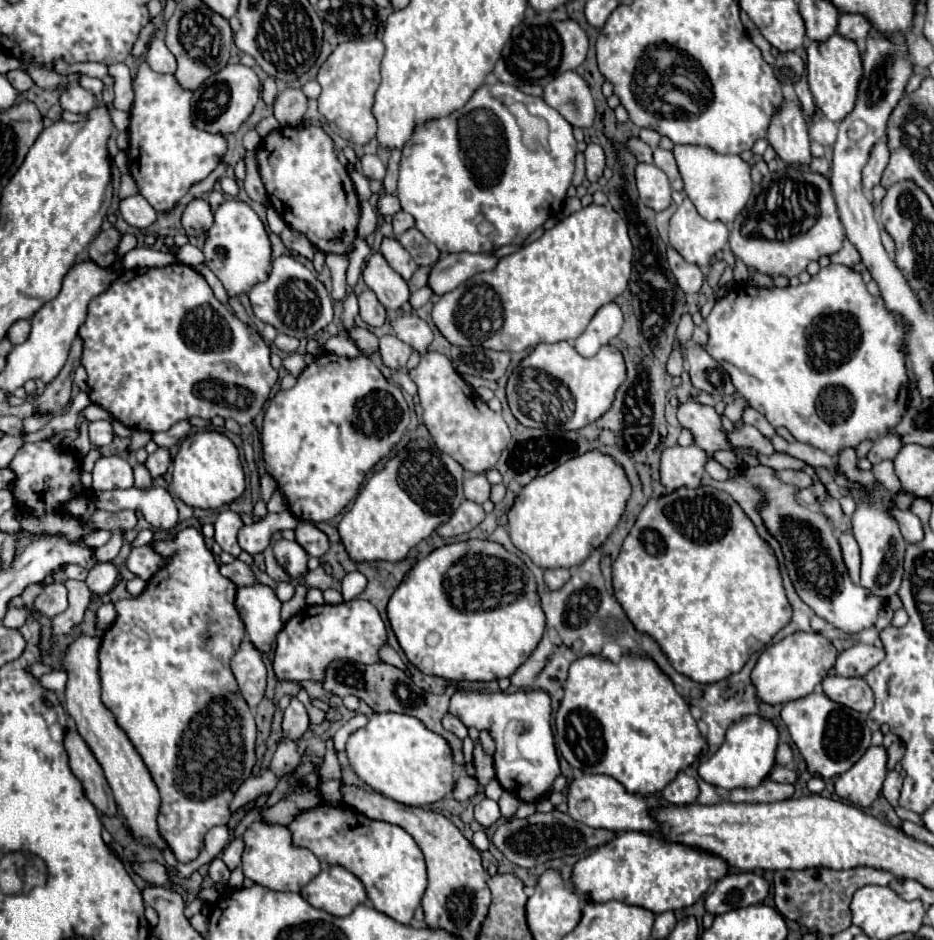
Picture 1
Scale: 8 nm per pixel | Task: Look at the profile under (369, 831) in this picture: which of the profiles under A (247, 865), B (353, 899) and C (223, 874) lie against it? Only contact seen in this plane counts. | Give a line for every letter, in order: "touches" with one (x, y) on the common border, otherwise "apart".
A: touches (303, 846)
B: touches (353, 874)
C: apart

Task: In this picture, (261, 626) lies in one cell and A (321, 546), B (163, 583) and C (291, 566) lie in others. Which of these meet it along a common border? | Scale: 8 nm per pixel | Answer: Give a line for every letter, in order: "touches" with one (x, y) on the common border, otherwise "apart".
A: apart
B: touches (239, 613)
C: apart

